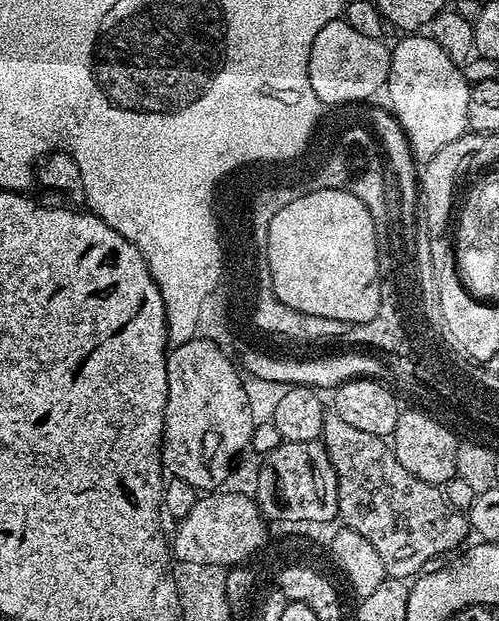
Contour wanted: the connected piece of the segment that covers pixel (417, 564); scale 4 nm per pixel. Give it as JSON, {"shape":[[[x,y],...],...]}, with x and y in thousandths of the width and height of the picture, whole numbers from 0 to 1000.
{"shape":[[[661,662],[649,675],[641,709],[677,762],[683,844],[737,868],[766,902],[776,929],[814,936],[836,928],[856,905],[914,882],[940,862],[936,831],[910,818],[880,783],[836,771],[804,750],[772,705],[703,688]]]}

